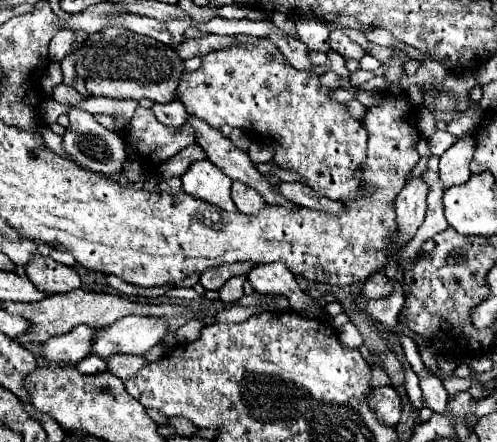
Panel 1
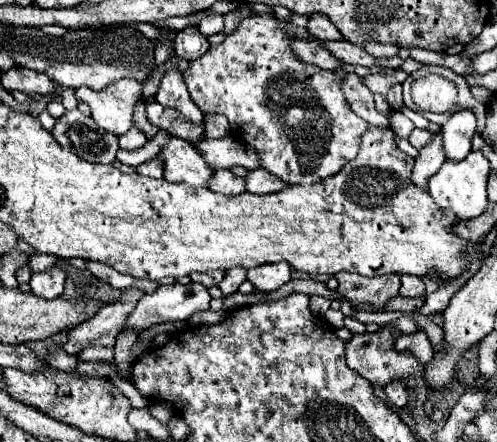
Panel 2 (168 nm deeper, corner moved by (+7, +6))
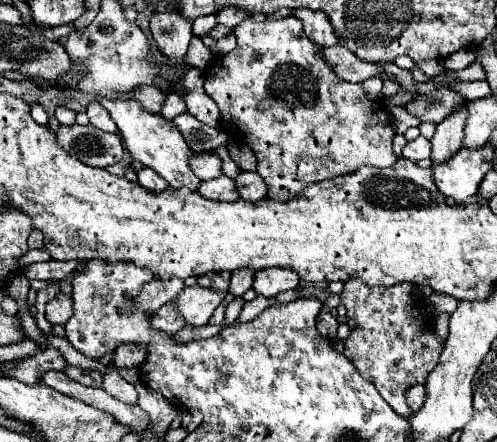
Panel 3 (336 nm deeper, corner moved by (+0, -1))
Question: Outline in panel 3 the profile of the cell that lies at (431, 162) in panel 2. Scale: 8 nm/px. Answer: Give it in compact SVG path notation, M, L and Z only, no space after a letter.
M458 107L452 111L436 129L432 137L432 163L444 163L450 159L460 147L464 139L464 119L468 117L466 107Z

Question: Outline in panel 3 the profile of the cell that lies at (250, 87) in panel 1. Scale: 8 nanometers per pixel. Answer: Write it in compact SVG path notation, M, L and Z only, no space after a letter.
M290 15L280 21L266 19L264 23L256 23L246 17L234 29L234 35L238 37L236 49L214 59L206 69L204 91L218 105L222 125L254 151L258 175L268 185L268 199L288 201L300 197L310 183L354 173L362 165L390 167L396 163L398 157L392 151L396 133L390 125L390 115L368 99L362 85L348 83L334 75L332 65L322 57L324 49L306 39L300 19Z

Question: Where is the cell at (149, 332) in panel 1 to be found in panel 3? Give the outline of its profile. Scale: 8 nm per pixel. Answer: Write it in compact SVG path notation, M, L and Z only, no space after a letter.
M194 285L194 287L186 287L174 299L174 303L178 305L186 323L206 325L214 313L214 309L224 301L224 297L226 297L226 291L212 291L210 287Z

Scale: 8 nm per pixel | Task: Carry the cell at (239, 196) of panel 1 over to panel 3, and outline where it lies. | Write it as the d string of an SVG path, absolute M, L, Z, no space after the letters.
M220 175L210 181L202 181L198 187L198 193L212 201L238 201L240 199L234 179L230 179L226 175Z

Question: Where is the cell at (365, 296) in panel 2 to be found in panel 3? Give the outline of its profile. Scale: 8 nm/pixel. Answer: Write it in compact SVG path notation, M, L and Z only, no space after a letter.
M350 279L344 283L340 297L348 309L348 317L356 321L356 327L346 339L346 359L364 379L374 383L378 393L398 415L410 417L412 411L404 395L408 387L426 383L426 375L436 367L440 351L444 349L444 341L434 329L434 317L426 315L426 305L416 286L398 283L392 287L368 287L360 283L360 279Z

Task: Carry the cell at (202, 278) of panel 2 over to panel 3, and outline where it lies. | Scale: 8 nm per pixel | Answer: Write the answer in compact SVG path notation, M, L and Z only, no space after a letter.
M218 271L216 275L198 277L198 285L212 287L212 289L218 289L218 291L228 291L228 283L230 283L230 273L228 271Z

